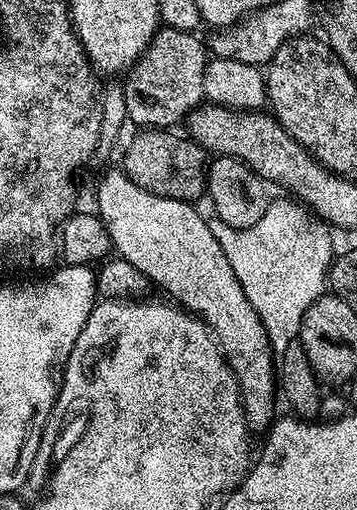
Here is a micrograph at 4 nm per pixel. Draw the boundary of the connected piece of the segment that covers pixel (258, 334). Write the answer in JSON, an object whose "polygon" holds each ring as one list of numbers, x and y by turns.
{"polygon":[[116,168,107,170,99,187,95,190,95,206,98,218,103,222,111,245,118,257,129,260,133,268,141,268,141,272,147,278,148,283,160,286,164,295,173,299,184,310,190,310,192,314,201,316,211,329,216,342,227,355,227,363,231,365,231,371,239,385,239,395,243,401,243,411,247,417,247,428,252,432,266,431,267,427,275,421,275,394,277,398,277,366,271,357,273,351,269,344,269,336,265,332,265,324,261,324,261,316,249,304,249,296,241,289,237,276,233,273,229,260,225,260,225,252,213,236,210,221,202,218,190,202,182,202,176,198,157,196,153,192,141,189,128,176,126,170]]}

